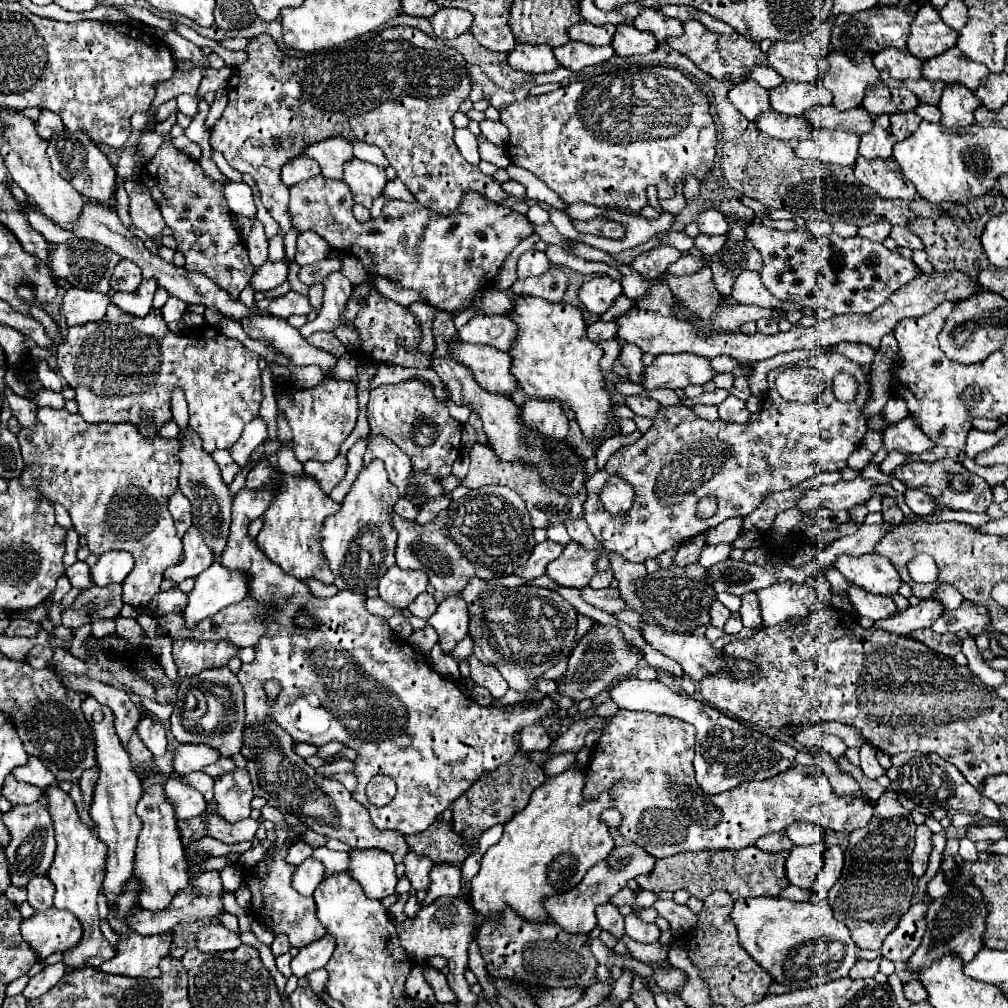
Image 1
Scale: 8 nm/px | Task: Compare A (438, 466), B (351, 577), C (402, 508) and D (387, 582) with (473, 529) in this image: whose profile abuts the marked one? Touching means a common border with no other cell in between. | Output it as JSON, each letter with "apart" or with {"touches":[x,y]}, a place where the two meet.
{"A":"apart","B":{"touches":[396,536]},"C":{"touches":[401,516]},"D":{"touches":[413,569]}}

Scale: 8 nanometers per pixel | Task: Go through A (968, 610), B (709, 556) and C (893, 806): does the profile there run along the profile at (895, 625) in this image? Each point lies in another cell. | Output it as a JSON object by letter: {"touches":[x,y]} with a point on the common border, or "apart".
{"A":{"touches":[938,617]},"B":"apart","C":"apart"}

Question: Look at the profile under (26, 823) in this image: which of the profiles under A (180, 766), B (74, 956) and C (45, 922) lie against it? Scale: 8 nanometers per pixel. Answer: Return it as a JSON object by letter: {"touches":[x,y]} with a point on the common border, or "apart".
{"A":"apart","B":{"touches":[53,829]},"C":"apart"}

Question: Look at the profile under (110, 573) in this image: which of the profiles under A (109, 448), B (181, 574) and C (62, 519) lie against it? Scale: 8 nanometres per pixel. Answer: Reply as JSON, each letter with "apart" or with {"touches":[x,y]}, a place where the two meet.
{"A":{"touches":[126,552]},"B":"apart","C":"apart"}

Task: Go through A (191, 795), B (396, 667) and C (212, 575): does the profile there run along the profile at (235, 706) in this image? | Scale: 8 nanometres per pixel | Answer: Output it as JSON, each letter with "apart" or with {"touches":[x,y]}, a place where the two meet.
{"A":"apart","B":{"touches":[244,697]},"C":"apart"}

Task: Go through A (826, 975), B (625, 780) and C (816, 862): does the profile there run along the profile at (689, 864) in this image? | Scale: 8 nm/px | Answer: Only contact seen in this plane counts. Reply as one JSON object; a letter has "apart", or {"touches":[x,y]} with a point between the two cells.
{"A":{"touches":[757,896]},"B":{"touches":[705,850]},"C":{"touches":[785,868]}}

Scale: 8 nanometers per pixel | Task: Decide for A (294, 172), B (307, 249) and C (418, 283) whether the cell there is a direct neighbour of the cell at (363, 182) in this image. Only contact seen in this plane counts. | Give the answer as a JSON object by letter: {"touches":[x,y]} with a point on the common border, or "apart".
{"A":"apart","B":"apart","C":{"touches":[350,190]}}

